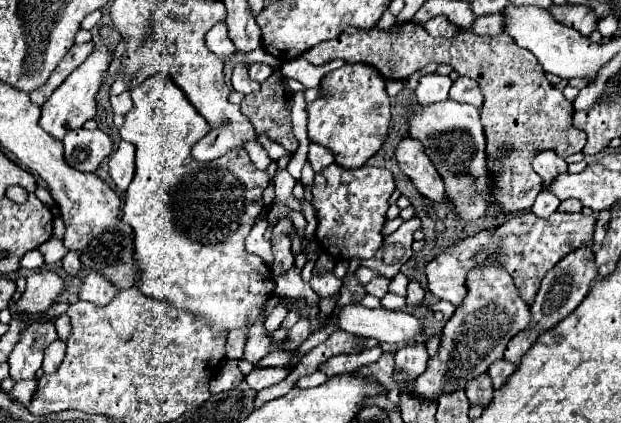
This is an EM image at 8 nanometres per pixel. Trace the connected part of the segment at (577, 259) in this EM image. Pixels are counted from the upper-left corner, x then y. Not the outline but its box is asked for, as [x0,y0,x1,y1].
[504,244,597,366]

